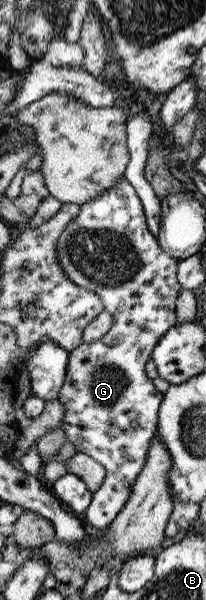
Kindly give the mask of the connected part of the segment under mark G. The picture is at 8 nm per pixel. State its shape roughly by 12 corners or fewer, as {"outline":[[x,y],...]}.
{"outline":[[124,175],[58,237],[113,320],[69,351],[59,428],[105,470],[106,530],[146,462],[178,260]]}

